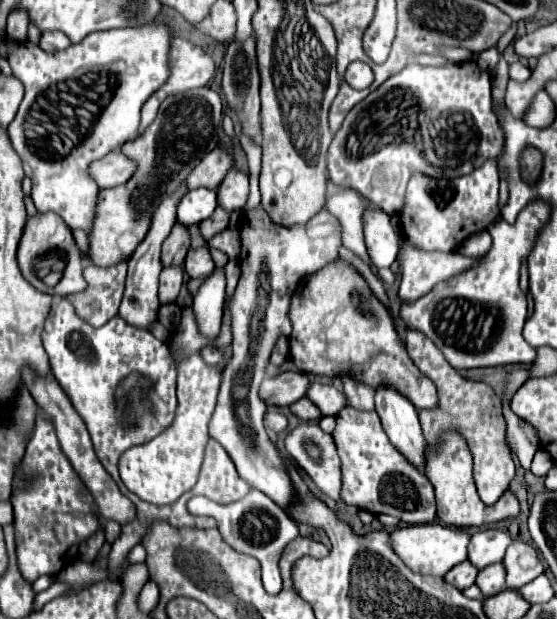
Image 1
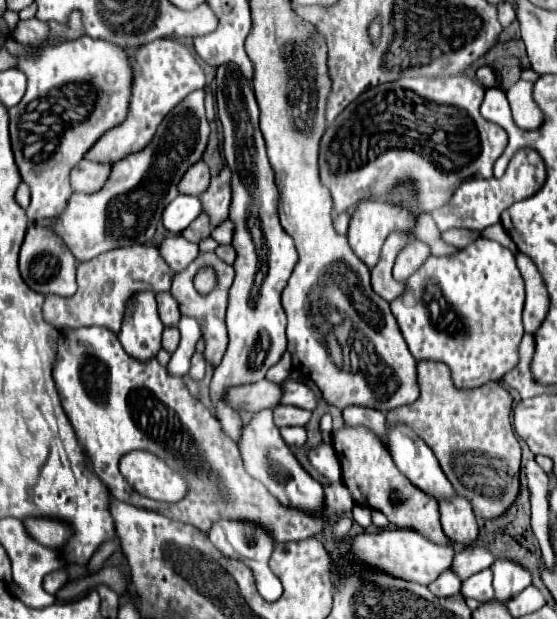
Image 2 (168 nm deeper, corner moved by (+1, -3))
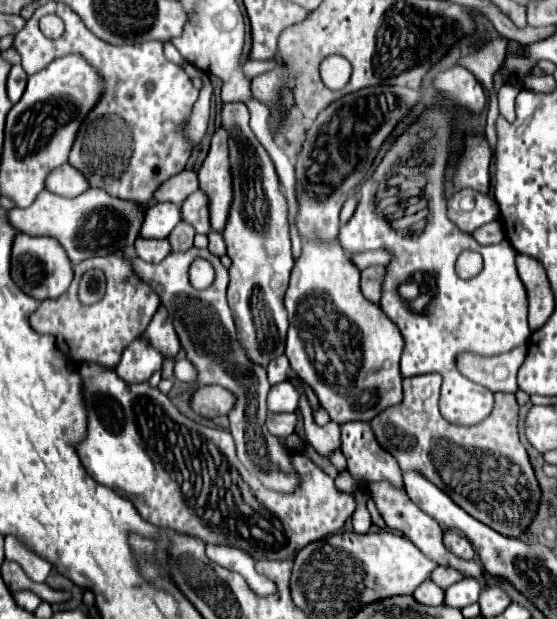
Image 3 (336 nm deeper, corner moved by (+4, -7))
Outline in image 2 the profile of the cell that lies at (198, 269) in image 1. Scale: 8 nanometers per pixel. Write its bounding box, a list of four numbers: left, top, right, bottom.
[161,235,199,273]

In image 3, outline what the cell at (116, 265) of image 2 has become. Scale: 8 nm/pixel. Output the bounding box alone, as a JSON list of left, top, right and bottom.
[30,253,160,369]

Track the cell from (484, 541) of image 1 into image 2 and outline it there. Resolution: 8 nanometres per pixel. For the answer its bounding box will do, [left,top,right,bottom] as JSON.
[451,545,495,579]

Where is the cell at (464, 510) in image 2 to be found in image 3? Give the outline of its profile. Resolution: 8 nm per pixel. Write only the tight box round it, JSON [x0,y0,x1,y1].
[444,531,476,559]

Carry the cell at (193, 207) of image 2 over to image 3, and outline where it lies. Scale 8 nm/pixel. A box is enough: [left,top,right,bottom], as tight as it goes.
[140,203,182,239]

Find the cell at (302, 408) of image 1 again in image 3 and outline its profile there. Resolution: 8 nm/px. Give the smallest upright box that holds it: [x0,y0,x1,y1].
[266,413,296,437]

